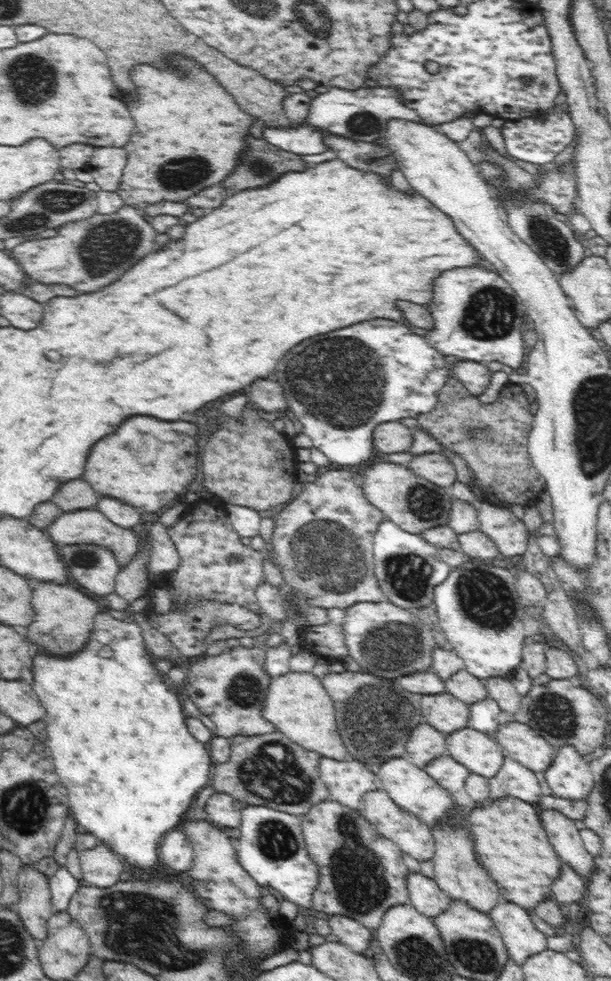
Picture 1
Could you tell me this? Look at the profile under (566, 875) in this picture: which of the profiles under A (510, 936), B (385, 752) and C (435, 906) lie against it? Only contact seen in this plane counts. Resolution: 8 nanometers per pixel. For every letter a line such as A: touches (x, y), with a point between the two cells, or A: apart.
A: apart
B: apart
C: apart

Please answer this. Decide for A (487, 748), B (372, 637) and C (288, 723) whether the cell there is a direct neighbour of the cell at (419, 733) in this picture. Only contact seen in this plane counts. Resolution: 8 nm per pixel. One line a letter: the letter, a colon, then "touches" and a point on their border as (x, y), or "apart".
A: touches (445, 744)
B: apart
C: apart

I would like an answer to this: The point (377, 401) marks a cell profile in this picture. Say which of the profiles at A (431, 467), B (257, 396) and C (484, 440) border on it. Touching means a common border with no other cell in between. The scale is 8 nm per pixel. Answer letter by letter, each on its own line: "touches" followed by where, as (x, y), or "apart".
A: apart
B: touches (283, 390)
C: touches (436, 401)

